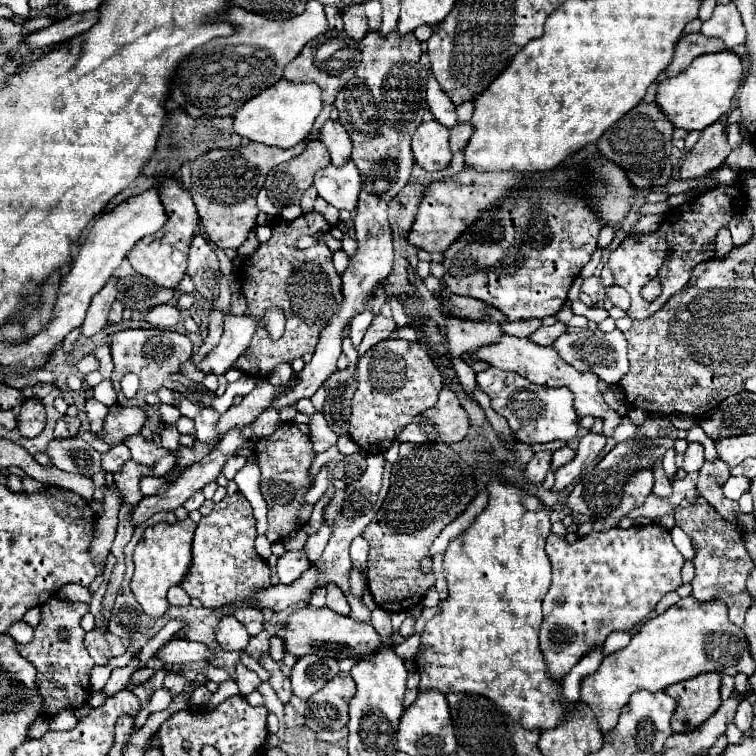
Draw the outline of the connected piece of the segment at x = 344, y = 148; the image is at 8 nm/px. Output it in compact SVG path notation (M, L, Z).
M327 120L319 132L319 138L329 148L331 162L337 166L345 164L345 160L349 158L349 152L351 152L351 140L349 140L345 128L341 128L341 124L337 120Z

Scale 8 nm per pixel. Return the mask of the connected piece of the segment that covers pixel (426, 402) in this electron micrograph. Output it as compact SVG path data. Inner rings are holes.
M381 340L359 360L359 388L351 402L351 440L367 454L383 454L397 428L405 428L417 414L429 410L443 388L443 378L417 342Z

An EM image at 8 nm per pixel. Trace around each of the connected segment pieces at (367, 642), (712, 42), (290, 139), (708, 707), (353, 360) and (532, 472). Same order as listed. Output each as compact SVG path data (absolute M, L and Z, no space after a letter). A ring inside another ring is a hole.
M305 606L295 610L285 622L283 642L285 642L285 654L291 654L295 658L317 654L317 656L333 656L341 660L341 658L361 658L373 654L381 646L381 636L375 632L371 624L355 622L353 618L341 616L329 608Z
M701 32L697 34L685 34L677 48L675 48L675 56L673 56L673 62L669 64L669 68L665 70L665 76L671 78L671 76L677 76L681 74L693 58L697 56L703 56L703 54L715 54L715 52L723 52L727 46L721 38L707 38L703 36Z
M279 80L277 84L253 96L253 100L243 104L235 112L233 128L239 136L251 142L277 146L277 148L293 148L309 134L321 108L323 108L321 88L317 88L317 84L311 84L311 82L295 84L289 80Z
M707 672L697 676L697 680L685 680L685 684L675 684L667 688L665 694L677 700L677 710L673 714L673 732L689 732L705 722L721 704L721 675Z
M345 338L342 342L342 353L348 358L349 366L354 366L358 362L358 351L353 347L351 339Z
M549 450L537 452L531 458L531 462L527 464L527 468L525 468L525 478L529 482L533 482L533 484L543 482L545 476L547 476L547 472L551 470L551 456L553 456L553 452L549 452Z

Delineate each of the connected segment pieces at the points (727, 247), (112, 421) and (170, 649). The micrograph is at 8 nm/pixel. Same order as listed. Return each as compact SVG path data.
M721 230L721 232L719 232L719 236L717 236L715 256L717 256L717 258L725 258L725 256L727 256L731 250L733 250L733 244L731 244L729 230Z
M111 406L105 418L105 432L99 434L107 444L117 446L127 436L139 434L141 428L147 424L149 414L143 408L129 408L129 406Z
M175 638L169 640L165 646L161 646L155 656L165 664L185 664L185 662L209 660L209 650L205 644Z

